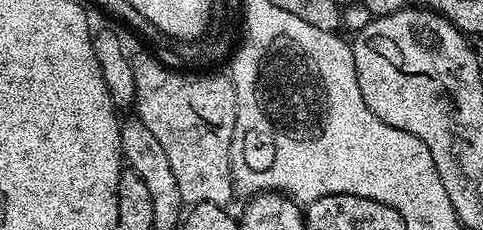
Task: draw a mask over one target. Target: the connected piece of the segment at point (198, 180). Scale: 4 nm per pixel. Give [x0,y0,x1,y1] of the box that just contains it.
[132,53,236,206]

